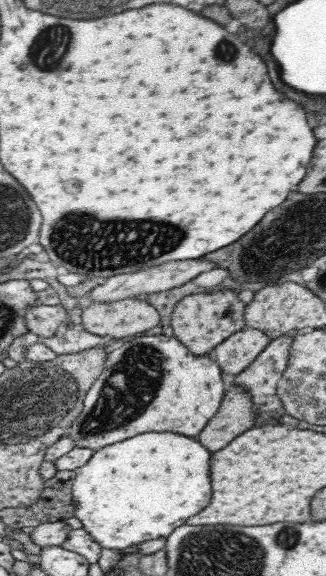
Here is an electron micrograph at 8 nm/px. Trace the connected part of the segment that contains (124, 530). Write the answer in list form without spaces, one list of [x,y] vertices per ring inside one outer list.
[[[143,433],[130,439],[119,441],[118,443],[107,445],[102,449],[96,450],[92,457],[76,470],[76,476],[73,479],[72,496],[75,502],[75,515],[82,522],[82,529],[88,532],[88,536],[102,549],[114,549],[123,551],[126,548],[138,546],[147,541],[158,538],[167,538],[176,528],[186,524],[186,521],[198,515],[202,509],[206,509],[210,503],[212,489],[210,487],[210,453],[204,449],[196,438],[178,435],[176,433]]]

